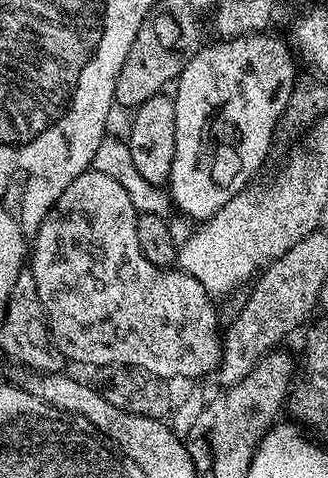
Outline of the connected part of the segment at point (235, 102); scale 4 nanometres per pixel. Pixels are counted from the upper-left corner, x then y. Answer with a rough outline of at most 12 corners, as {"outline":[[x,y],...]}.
{"outline":[[272,33],[208,42],[173,87],[174,210],[263,167],[295,83]]}

